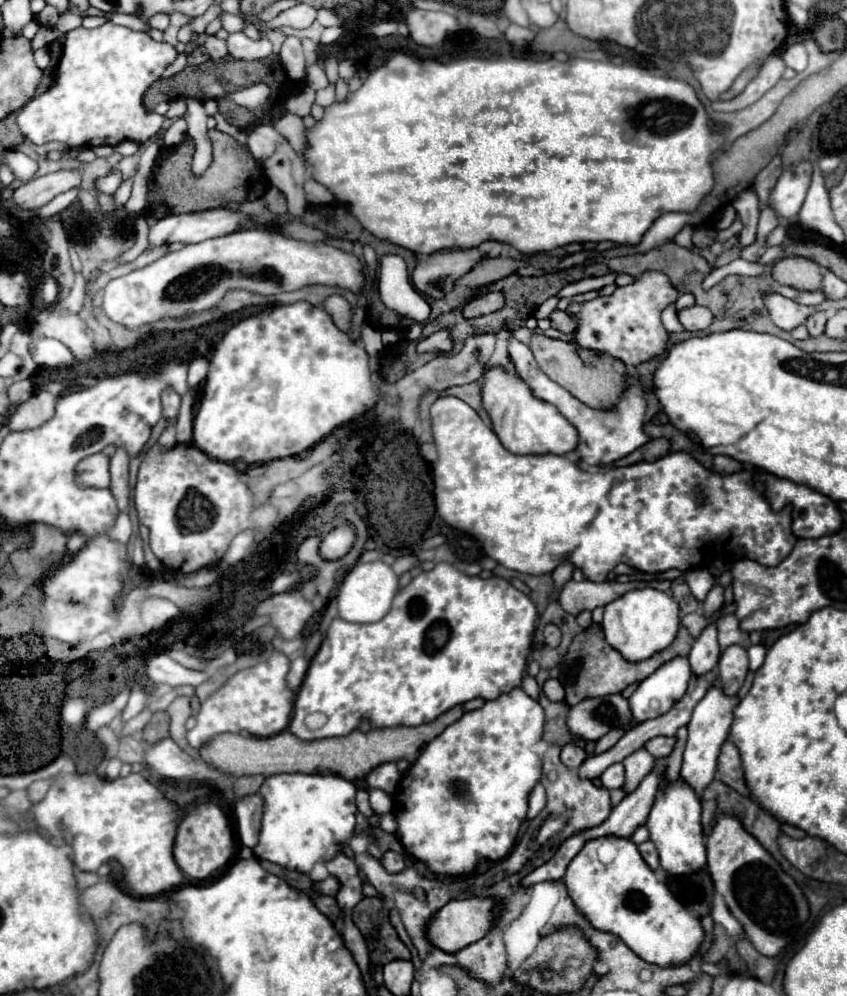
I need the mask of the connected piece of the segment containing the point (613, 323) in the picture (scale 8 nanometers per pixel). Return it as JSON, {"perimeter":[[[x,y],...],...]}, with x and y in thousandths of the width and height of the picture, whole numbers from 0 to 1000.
{"perimeter":[[[762,273],[747,285],[731,287],[721,297],[705,297],[698,303],[674,305],[669,309],[669,313],[679,315],[681,321],[684,321],[681,335],[679,335],[679,343],[684,347],[710,351],[710,353],[719,353],[721,357],[731,359],[738,365],[754,365],[754,363],[762,363],[762,361],[766,361],[766,359],[785,353],[785,345],[787,345],[790,333],[780,325],[780,311],[787,305],[797,303],[797,301],[799,301],[799,291],[792,287],[792,283],[787,281],[785,275],[780,275],[780,273]]]}

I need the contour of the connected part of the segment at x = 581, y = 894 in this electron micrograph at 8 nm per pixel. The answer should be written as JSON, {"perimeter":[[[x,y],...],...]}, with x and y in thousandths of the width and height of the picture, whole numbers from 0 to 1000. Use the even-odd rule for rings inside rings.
{"perimeter":[[[712,839],[693,843],[684,857],[672,865],[665,886],[679,912],[698,930],[736,942],[736,946],[762,966],[776,970],[809,968],[823,956],[832,940],[825,922],[811,916],[783,886],[776,886],[743,841]]]}

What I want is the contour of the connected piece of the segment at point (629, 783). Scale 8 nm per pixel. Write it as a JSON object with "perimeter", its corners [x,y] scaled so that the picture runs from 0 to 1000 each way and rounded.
{"perimeter":[[[754,751],[747,757],[743,757],[736,763],[738,767],[738,789],[736,791],[740,795],[747,795],[754,789],[754,785],[771,773],[773,765],[776,761],[769,755],[764,755],[764,751]]]}

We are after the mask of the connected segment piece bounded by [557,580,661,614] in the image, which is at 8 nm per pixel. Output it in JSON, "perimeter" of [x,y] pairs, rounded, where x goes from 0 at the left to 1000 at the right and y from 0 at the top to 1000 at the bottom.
{"perimeter":[[[672,582],[662,588],[658,604],[662,610],[672,616],[684,616],[686,612],[700,612],[705,608],[714,608],[721,602],[736,598],[743,592],[750,590],[762,590],[771,588],[778,590],[780,582],[776,584],[759,584],[759,582],[747,582],[747,584],[698,584],[698,582]]]}

